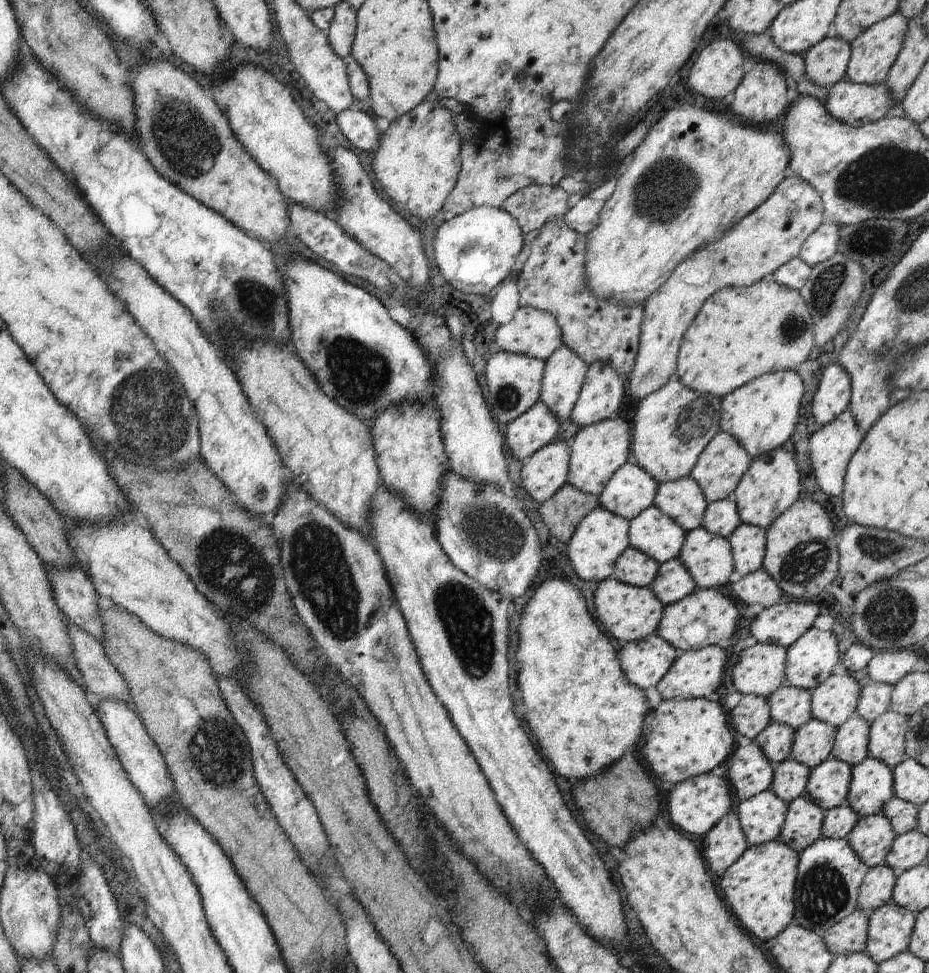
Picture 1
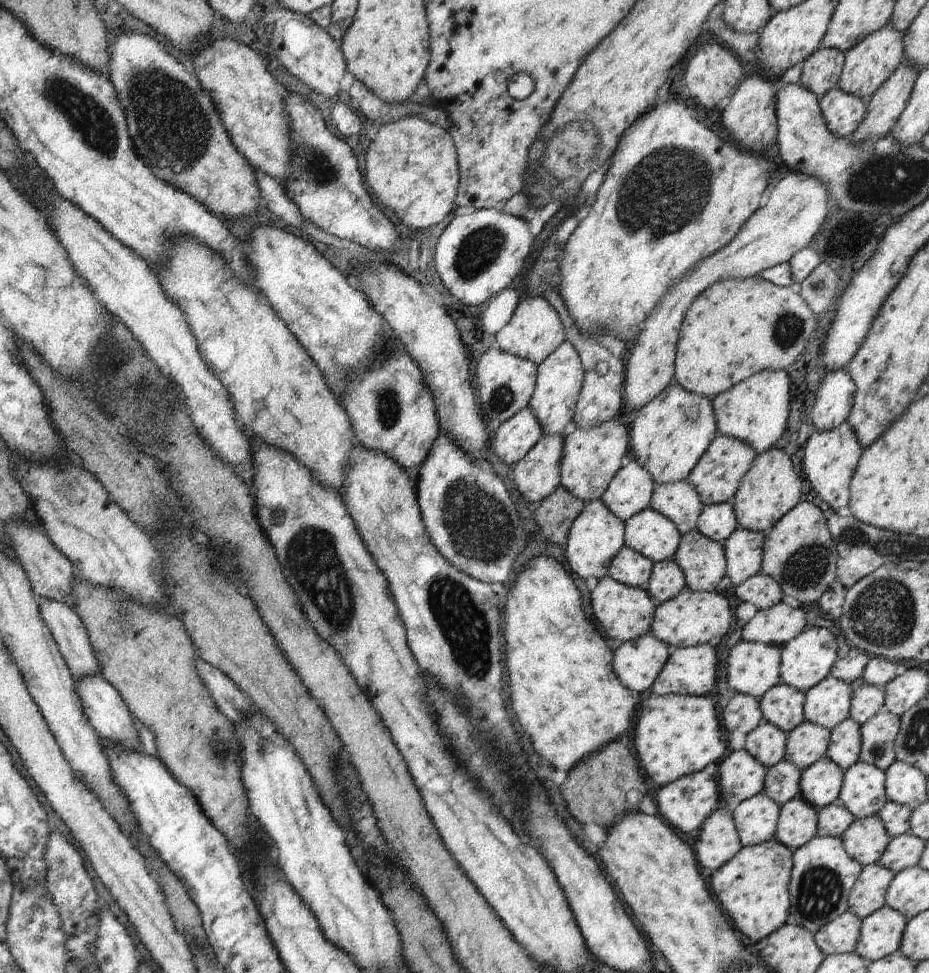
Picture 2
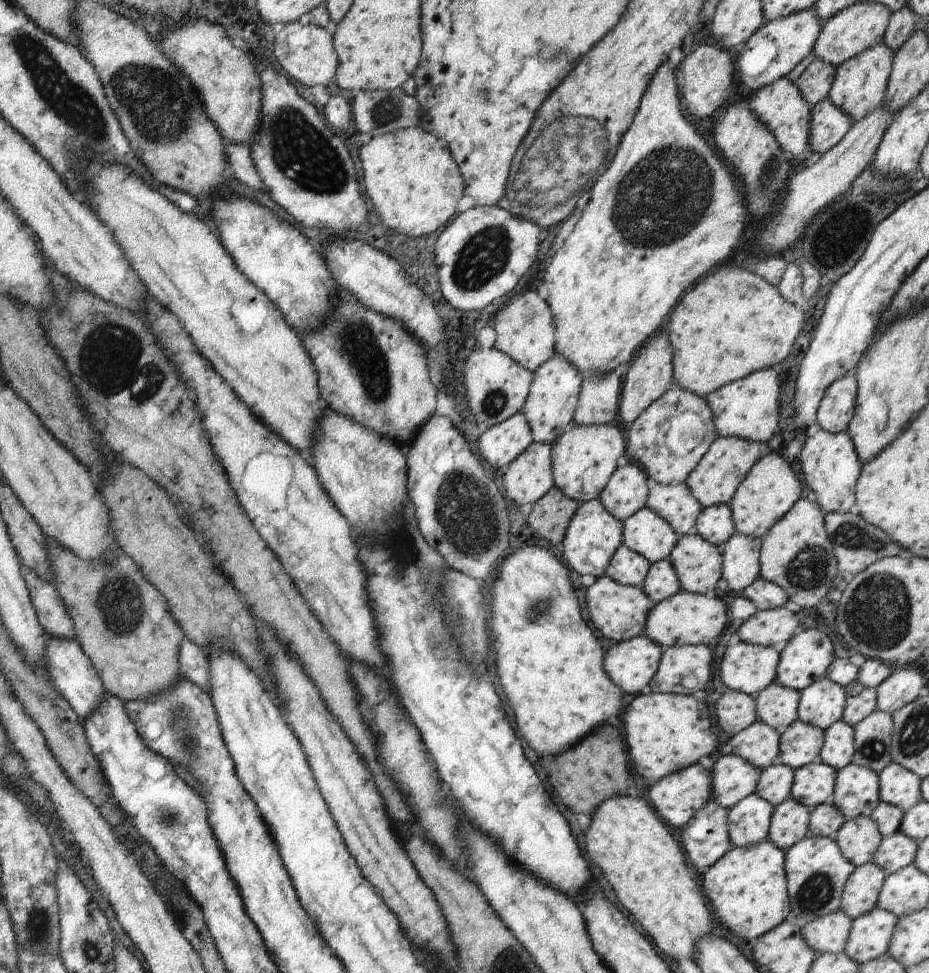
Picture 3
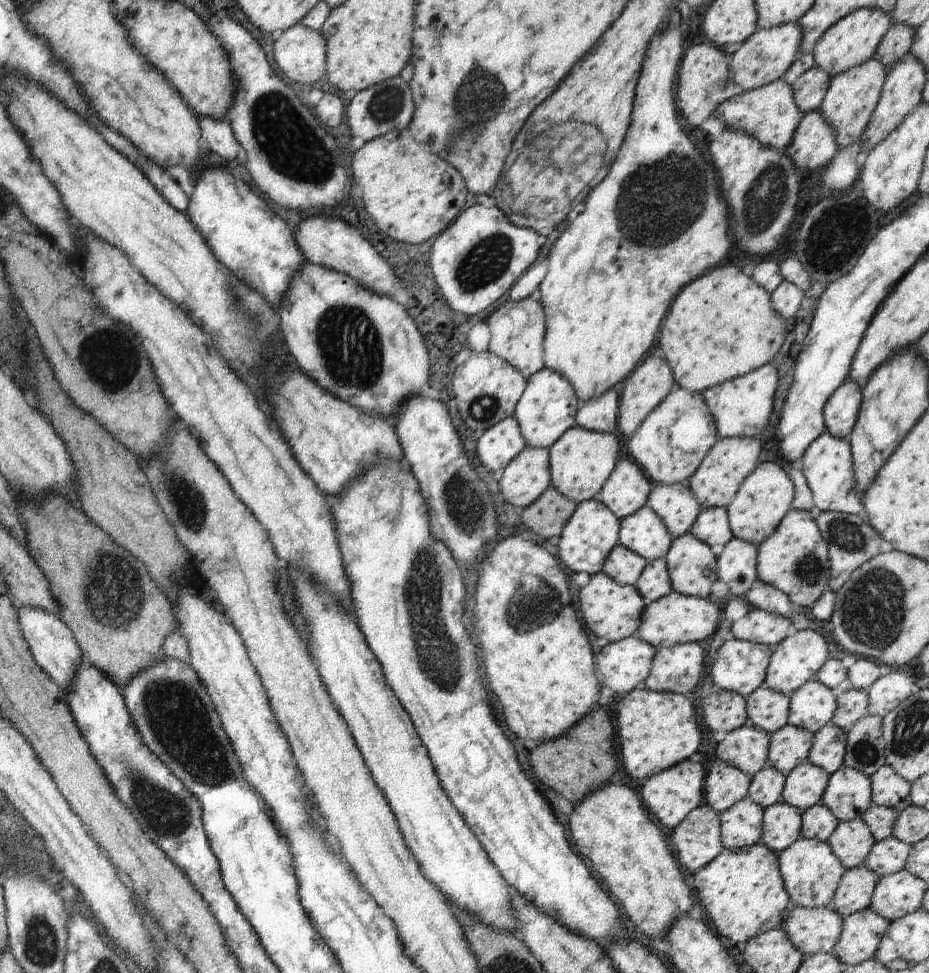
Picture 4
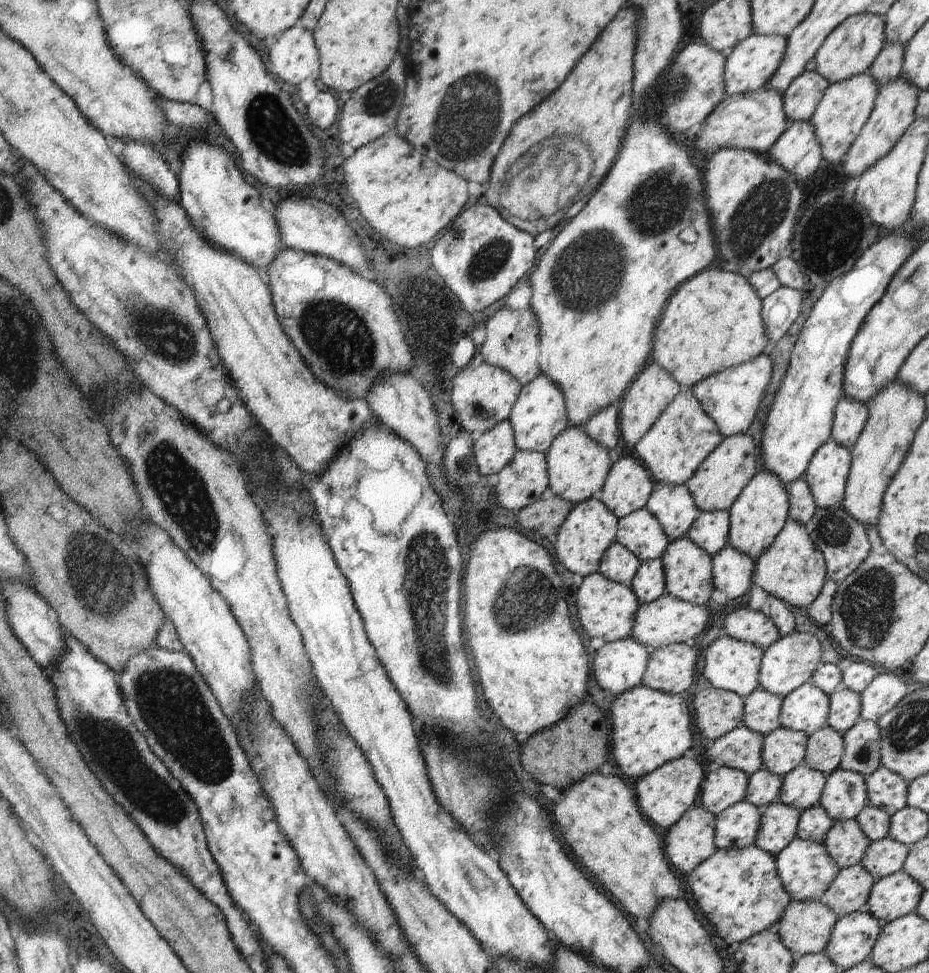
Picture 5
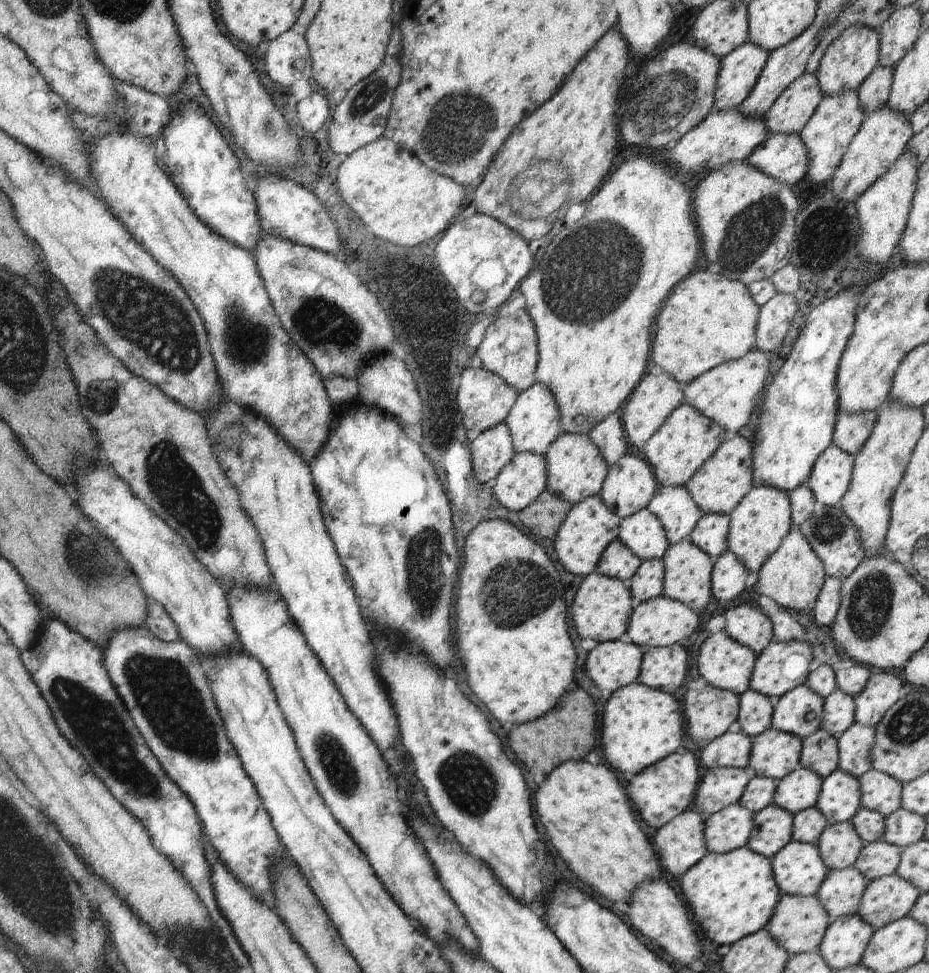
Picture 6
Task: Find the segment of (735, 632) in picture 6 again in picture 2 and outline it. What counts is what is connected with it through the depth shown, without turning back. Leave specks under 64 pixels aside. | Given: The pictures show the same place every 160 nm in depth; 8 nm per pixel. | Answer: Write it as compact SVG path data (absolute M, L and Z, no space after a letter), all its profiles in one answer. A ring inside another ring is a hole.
M780 601L766 610L759 610L742 628L745 641L782 647L796 638L807 626L807 614Z

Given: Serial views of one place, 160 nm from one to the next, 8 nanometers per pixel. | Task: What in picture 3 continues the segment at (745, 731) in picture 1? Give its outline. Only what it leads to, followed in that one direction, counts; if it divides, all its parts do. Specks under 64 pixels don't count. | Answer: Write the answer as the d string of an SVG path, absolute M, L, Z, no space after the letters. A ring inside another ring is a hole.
M738 691L725 692L712 706L712 710L726 734L738 734L758 721L755 697Z

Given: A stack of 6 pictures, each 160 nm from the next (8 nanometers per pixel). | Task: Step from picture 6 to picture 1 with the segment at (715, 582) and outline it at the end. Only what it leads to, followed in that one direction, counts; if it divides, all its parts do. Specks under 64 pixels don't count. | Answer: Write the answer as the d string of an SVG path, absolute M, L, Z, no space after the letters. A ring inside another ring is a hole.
M741 523L728 536L734 561L734 570L742 576L763 568L765 555L765 532L763 528Z

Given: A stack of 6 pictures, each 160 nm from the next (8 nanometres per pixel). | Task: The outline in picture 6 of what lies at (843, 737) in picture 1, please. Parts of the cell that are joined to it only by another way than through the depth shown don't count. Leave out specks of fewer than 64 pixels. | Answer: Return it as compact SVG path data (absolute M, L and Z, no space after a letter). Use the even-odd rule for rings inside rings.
M820 728L802 740L801 766L819 774L830 776L839 768L837 738Z

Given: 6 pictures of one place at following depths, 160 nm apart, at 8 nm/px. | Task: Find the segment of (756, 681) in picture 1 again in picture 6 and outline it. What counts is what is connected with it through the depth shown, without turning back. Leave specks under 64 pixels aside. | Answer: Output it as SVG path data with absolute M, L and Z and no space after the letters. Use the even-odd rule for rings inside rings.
M724 630L712 634L701 645L698 656L698 672L701 680L706 680L712 686L731 690L741 695L749 689L750 677L758 654L751 648L730 638Z

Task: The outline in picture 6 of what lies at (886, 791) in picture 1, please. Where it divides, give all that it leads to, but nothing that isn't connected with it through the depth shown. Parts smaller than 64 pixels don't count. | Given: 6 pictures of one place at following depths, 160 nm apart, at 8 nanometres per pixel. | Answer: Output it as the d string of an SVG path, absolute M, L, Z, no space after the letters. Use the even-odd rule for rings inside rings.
M839 768L824 777L816 808L828 824L850 821L861 807L858 779Z

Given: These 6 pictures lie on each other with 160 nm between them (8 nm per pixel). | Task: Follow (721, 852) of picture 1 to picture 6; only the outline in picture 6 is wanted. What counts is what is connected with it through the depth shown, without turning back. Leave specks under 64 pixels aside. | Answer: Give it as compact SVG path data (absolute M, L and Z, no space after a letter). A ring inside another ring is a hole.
M690 808L657 830L653 846L667 876L680 878L709 853L704 827L704 816Z

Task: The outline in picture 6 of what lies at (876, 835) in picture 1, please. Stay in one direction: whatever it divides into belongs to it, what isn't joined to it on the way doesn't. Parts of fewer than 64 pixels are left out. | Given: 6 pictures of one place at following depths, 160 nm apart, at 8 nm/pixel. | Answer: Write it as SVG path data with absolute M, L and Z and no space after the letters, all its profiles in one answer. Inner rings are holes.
M851 821L829 824L822 832L817 847L829 869L852 867L865 842L858 836Z

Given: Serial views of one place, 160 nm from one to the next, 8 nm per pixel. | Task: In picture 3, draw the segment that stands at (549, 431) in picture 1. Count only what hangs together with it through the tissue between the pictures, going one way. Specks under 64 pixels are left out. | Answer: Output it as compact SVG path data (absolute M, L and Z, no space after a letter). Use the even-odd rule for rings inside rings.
M520 412L489 427L477 441L479 457L495 470L509 466L534 440L528 421Z

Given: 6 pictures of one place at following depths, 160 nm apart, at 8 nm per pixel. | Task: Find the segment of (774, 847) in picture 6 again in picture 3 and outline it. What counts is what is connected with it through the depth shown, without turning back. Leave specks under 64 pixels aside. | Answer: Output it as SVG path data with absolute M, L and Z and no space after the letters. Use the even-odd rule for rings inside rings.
M788 797L774 807L769 838L780 850L785 851L808 836L811 809Z

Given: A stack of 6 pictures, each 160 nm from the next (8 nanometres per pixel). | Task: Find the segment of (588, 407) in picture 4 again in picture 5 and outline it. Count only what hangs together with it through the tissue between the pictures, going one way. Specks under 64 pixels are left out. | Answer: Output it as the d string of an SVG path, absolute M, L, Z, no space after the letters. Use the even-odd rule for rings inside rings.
M608 405L599 410L592 418L589 418L582 427L590 438L605 446L609 451L616 450L621 435L618 417L619 413L616 406Z

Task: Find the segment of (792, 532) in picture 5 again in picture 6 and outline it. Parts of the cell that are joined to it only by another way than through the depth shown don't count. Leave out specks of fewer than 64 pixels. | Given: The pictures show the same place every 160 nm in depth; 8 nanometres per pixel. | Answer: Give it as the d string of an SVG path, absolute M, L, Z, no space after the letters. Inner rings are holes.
M792 524L778 550L764 561L753 588L760 595L770 596L780 607L792 608L797 613L808 608L818 598L826 578L827 572L823 562L816 556L800 528Z

